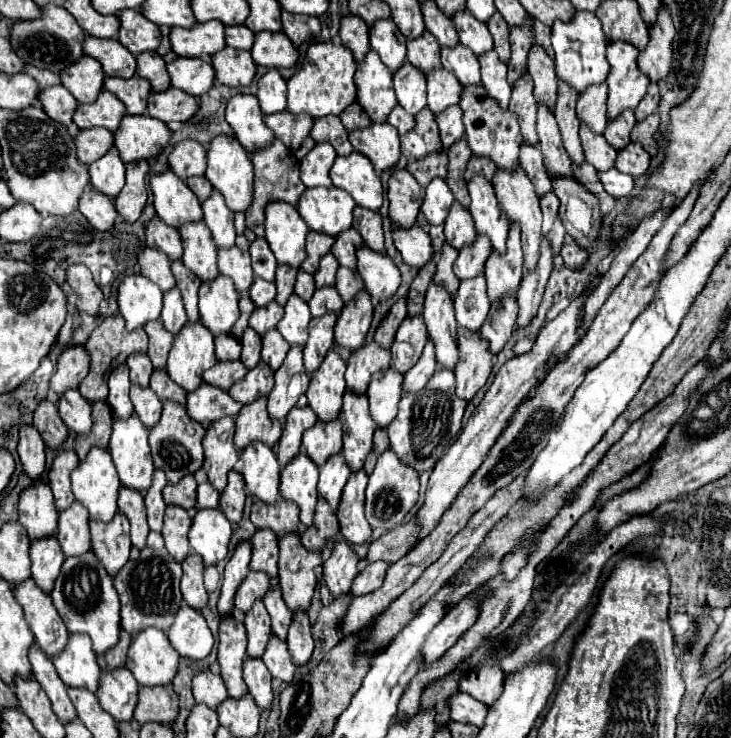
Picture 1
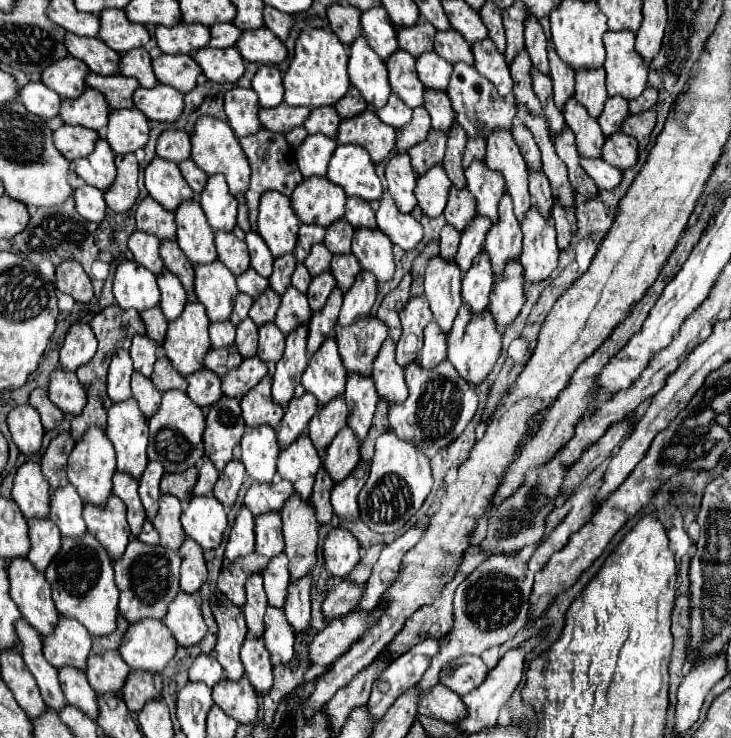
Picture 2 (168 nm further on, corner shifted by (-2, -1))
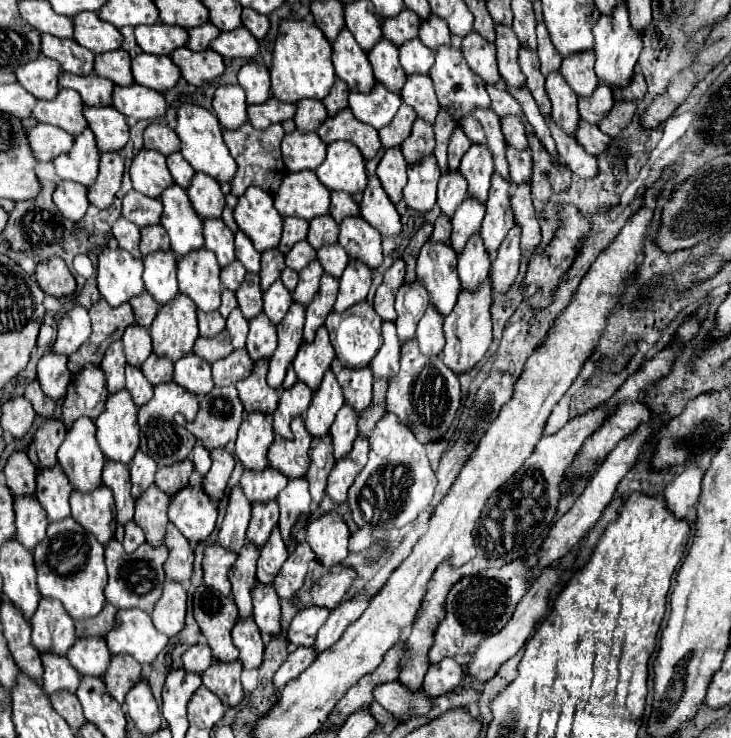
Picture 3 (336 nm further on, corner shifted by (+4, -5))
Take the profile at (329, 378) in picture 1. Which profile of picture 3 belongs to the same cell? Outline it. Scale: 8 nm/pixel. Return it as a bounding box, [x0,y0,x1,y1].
[292,326,336,390]

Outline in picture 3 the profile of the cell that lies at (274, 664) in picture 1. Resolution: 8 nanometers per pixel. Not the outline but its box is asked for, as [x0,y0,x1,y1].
[252,582,282,636]

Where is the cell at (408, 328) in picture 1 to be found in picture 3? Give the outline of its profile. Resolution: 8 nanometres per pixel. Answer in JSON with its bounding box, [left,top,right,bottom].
[396,282,430,344]

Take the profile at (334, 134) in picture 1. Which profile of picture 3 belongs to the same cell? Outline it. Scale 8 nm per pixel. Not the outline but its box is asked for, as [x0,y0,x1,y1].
[294,100,328,132]

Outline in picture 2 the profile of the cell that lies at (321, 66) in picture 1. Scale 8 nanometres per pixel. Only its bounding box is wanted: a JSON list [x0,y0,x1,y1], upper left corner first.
[282,28,350,108]

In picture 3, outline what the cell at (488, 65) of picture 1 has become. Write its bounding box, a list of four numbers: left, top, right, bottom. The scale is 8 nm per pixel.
[462,32,502,84]

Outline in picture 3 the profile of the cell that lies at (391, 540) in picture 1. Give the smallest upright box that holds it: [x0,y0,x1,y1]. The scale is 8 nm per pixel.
[310,566,356,610]

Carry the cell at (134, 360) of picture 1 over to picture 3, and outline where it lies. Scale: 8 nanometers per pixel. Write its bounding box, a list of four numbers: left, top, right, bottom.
[122,326,152,368]

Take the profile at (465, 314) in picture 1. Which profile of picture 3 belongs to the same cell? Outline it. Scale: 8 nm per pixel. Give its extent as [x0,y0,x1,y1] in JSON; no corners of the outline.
[458,234,490,290]

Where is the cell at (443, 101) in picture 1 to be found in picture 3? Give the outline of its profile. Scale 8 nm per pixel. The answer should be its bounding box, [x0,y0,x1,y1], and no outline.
[400,38,434,74]

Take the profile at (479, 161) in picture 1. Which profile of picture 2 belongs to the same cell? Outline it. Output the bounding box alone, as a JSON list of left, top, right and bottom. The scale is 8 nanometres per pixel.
[462,136,486,168]

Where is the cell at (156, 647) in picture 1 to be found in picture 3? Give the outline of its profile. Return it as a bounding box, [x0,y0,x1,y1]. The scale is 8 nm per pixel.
[106,610,168,664]

